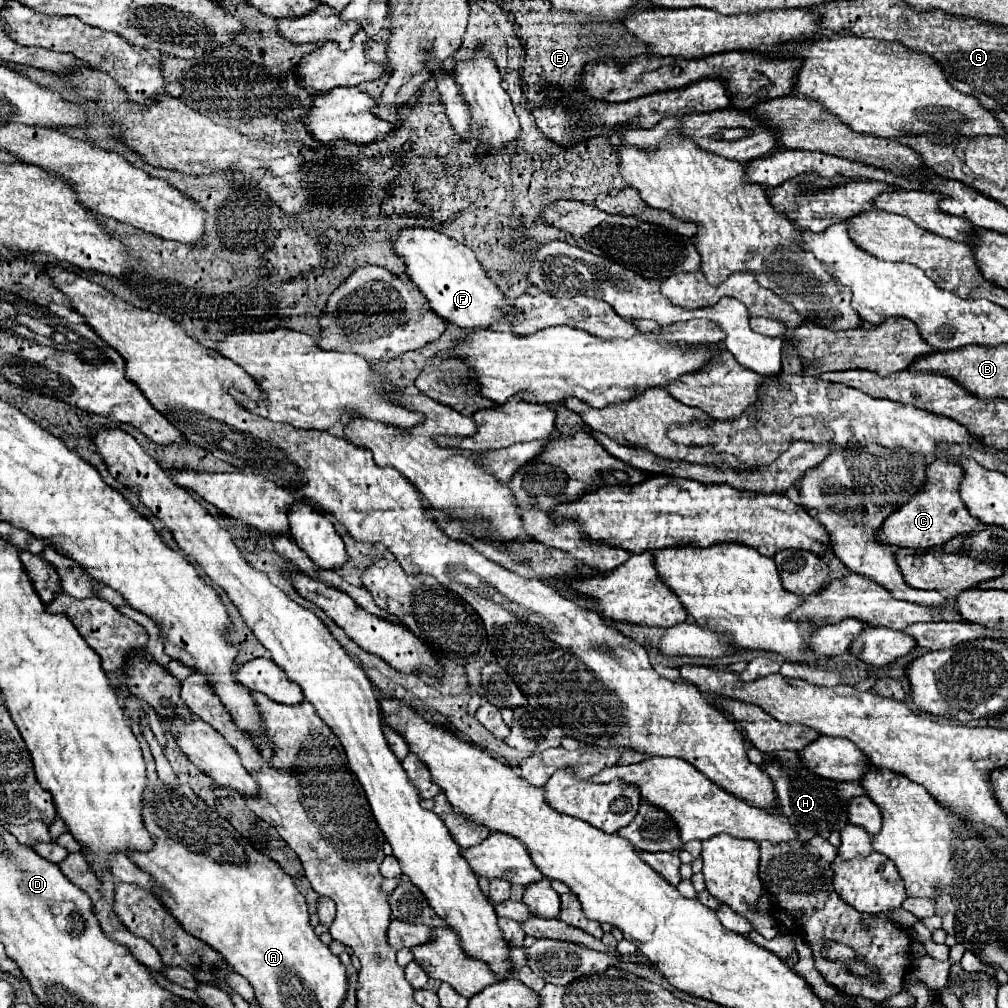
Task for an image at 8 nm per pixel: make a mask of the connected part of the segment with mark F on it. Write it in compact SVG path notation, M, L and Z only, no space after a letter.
M412 226L400 230L392 238L392 248L394 254L404 260L408 278L428 298L430 308L446 322L452 322L460 328L484 328L484 326L488 328L496 322L500 324L508 322L508 314L502 314L500 310L500 306L508 304L508 300L486 276L484 268L480 266L480 262L476 260L474 252L468 246L432 228Z

